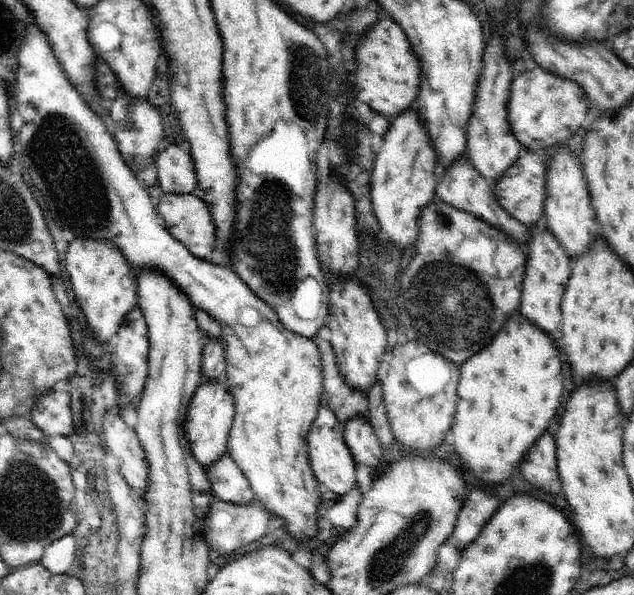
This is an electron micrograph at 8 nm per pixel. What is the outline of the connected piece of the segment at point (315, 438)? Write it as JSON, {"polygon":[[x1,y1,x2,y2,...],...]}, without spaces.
{"polygon":[[322,401,318,417,311,427,307,437,309,445,309,458,312,471,325,490,333,491,338,495,346,495,357,487,356,483,356,462,350,453,350,448,344,439,345,425,338,421,332,410]]}

